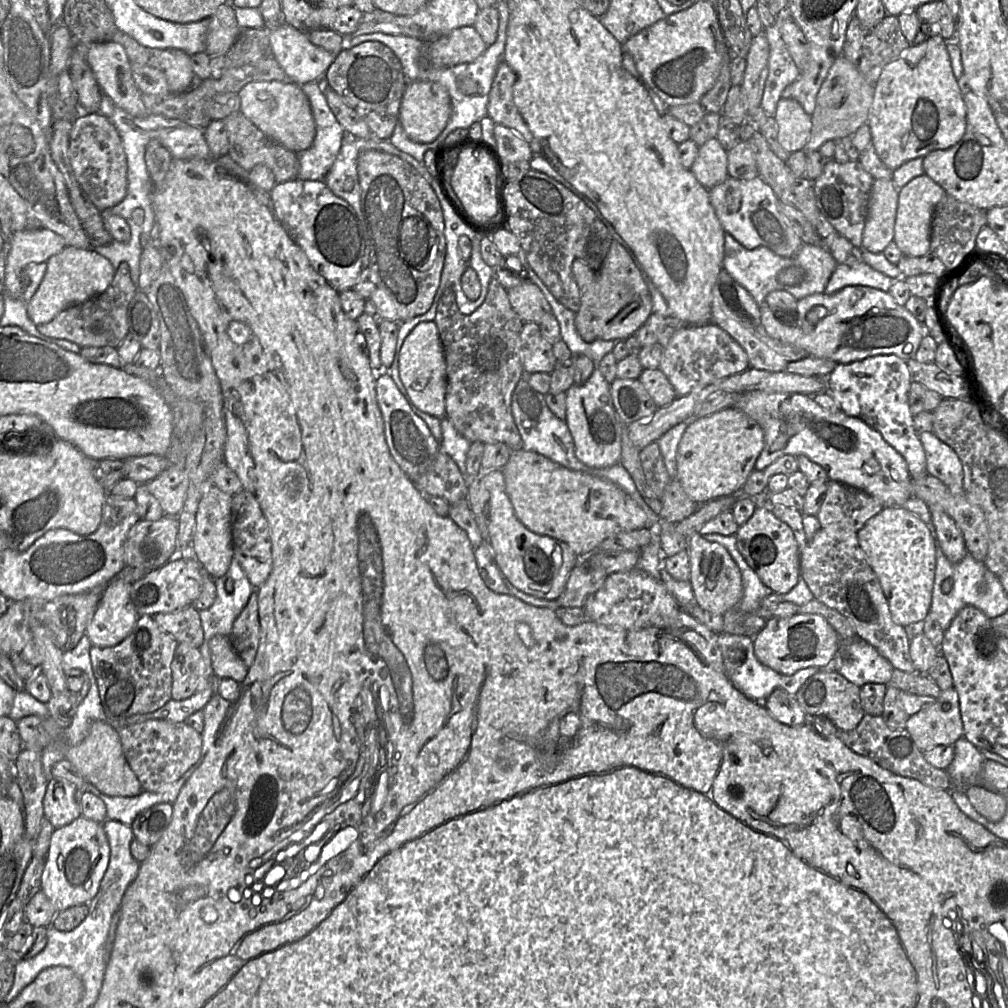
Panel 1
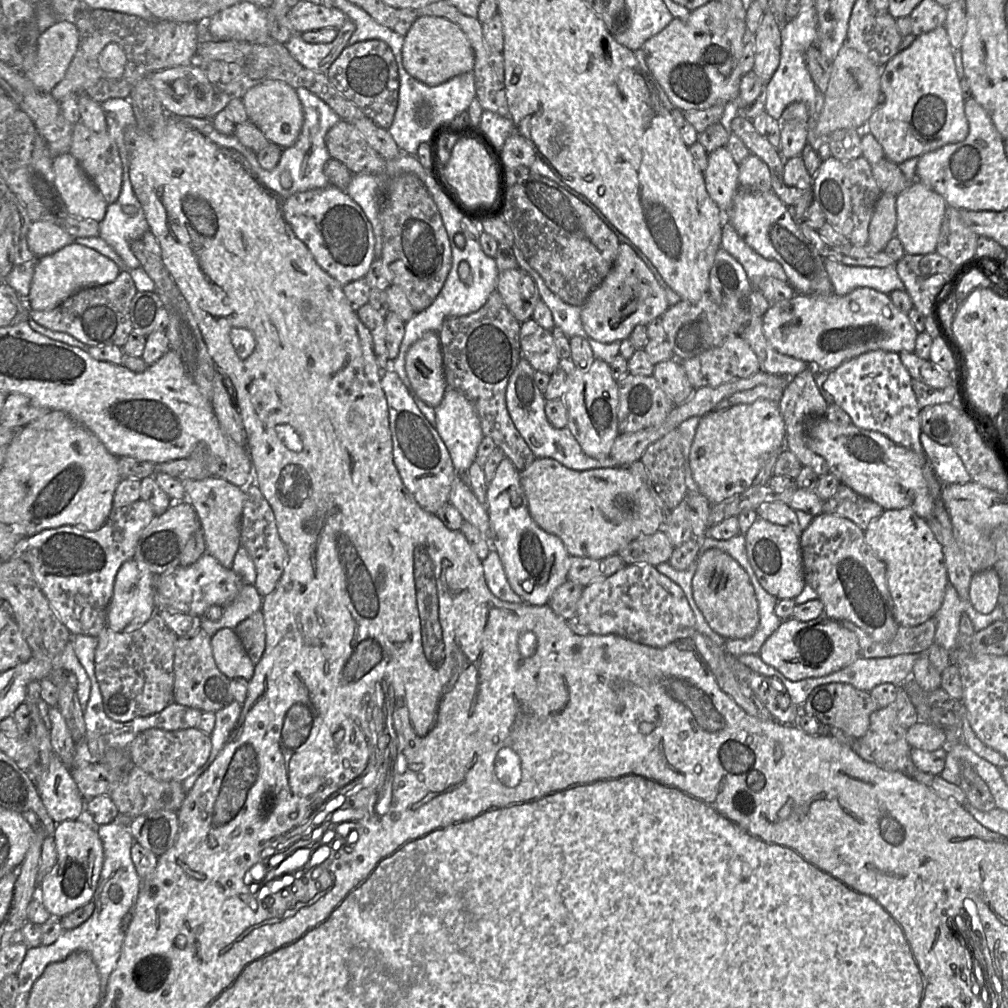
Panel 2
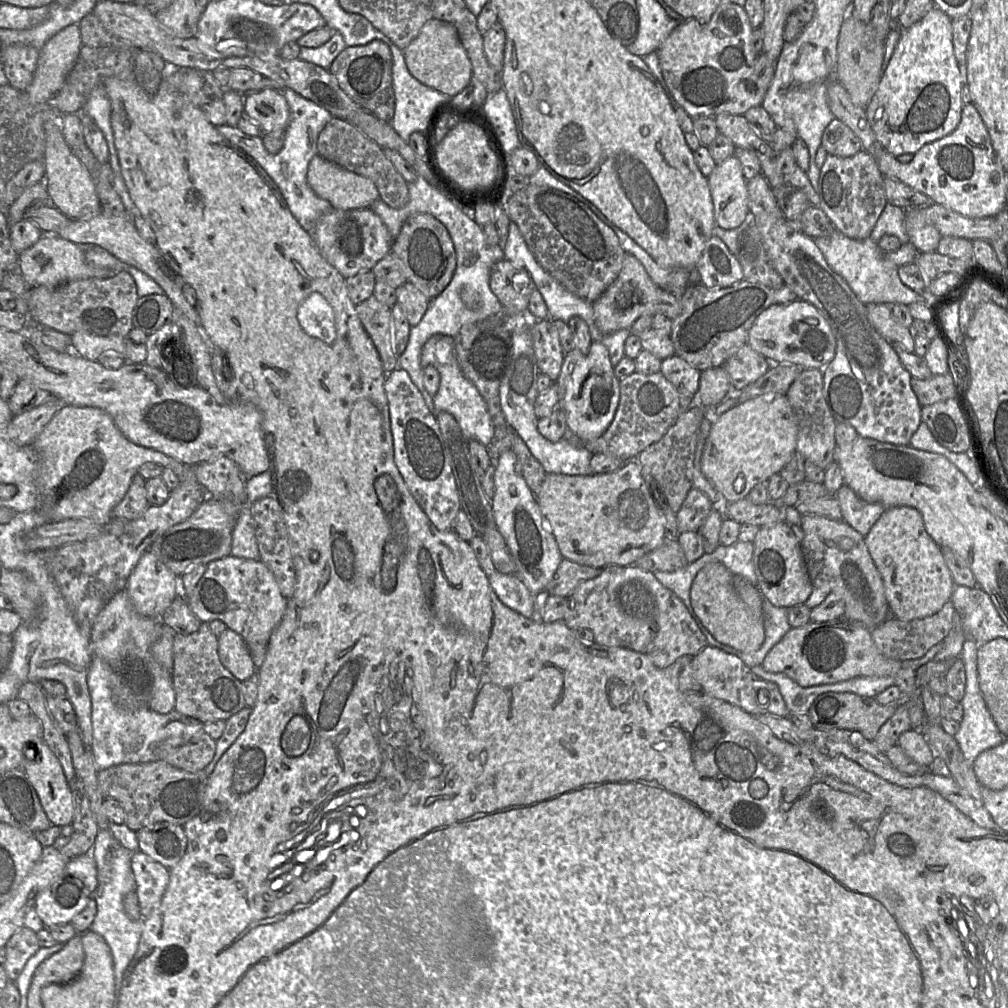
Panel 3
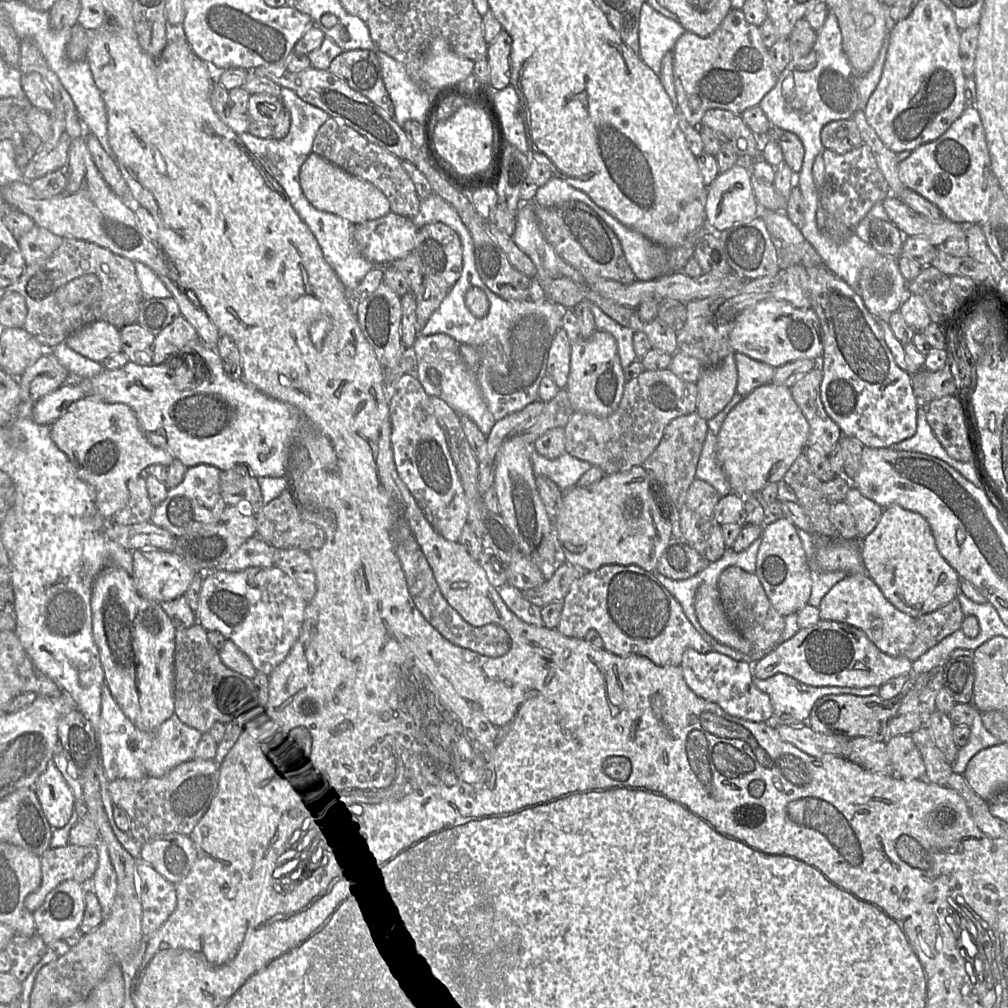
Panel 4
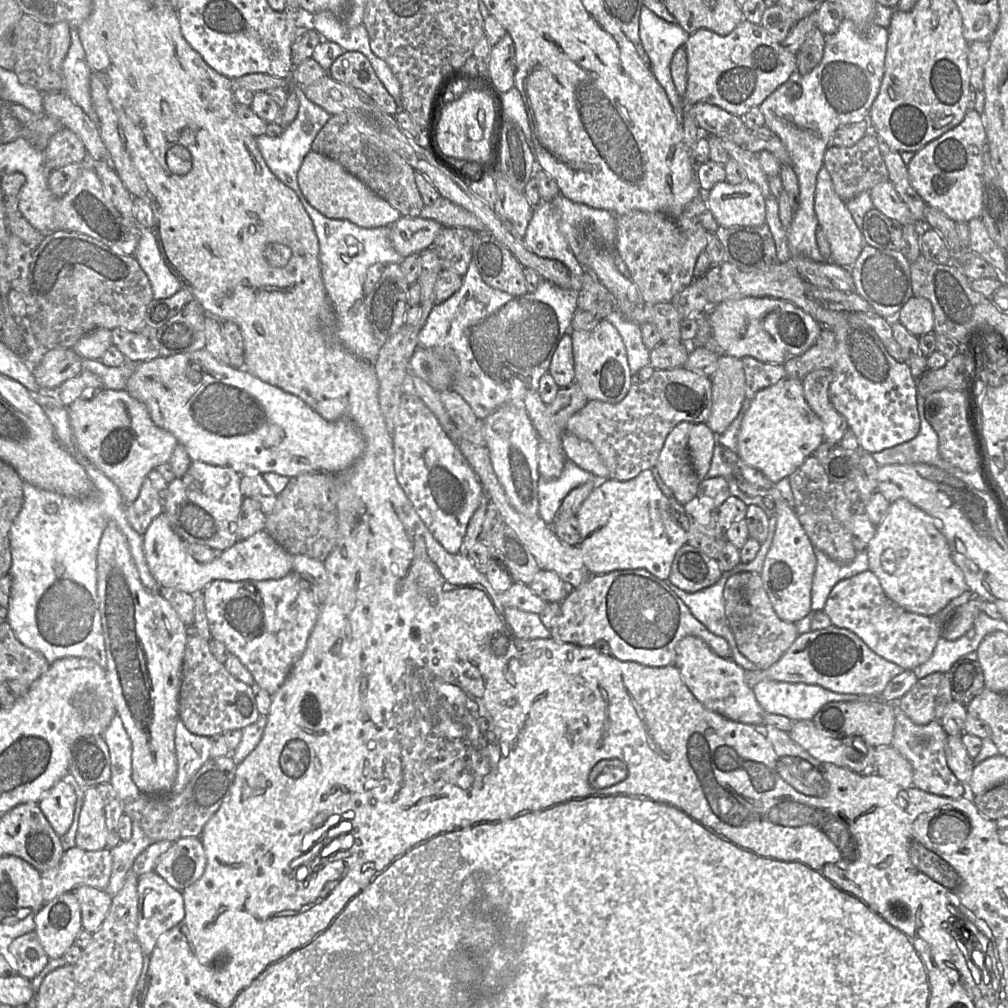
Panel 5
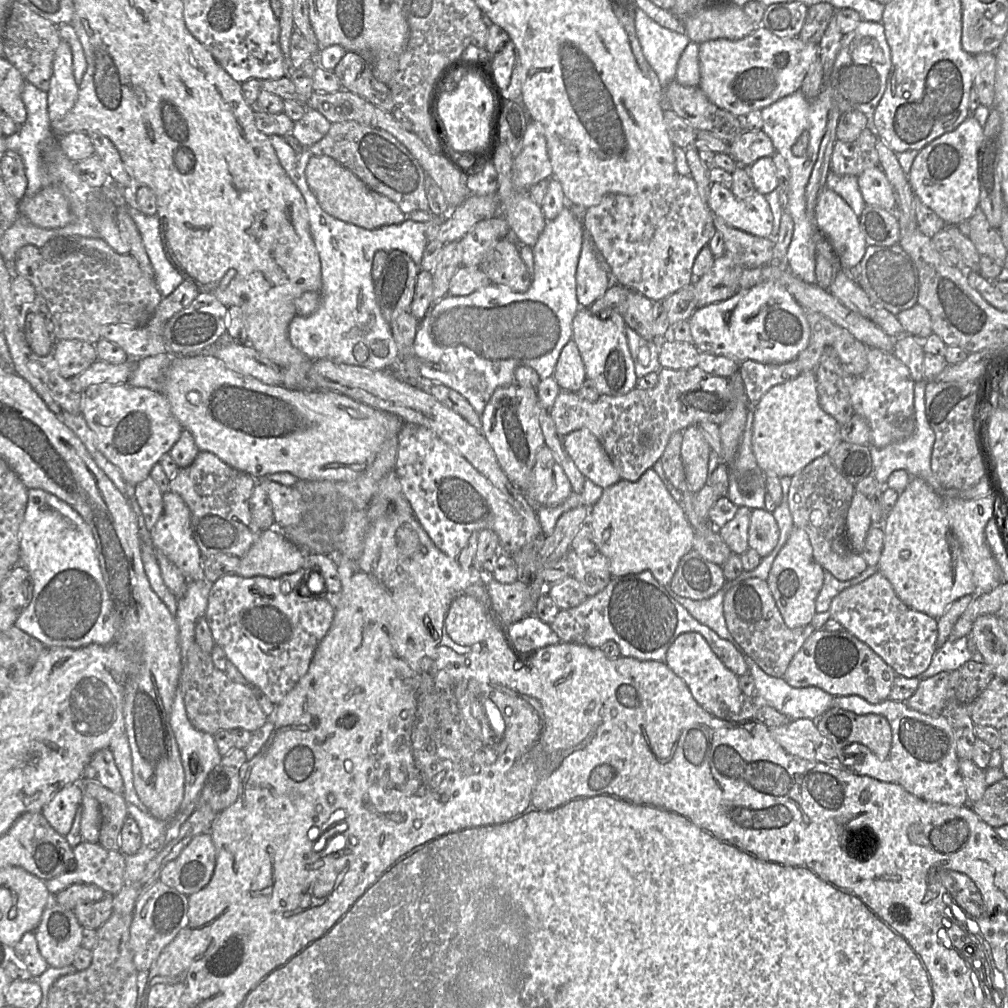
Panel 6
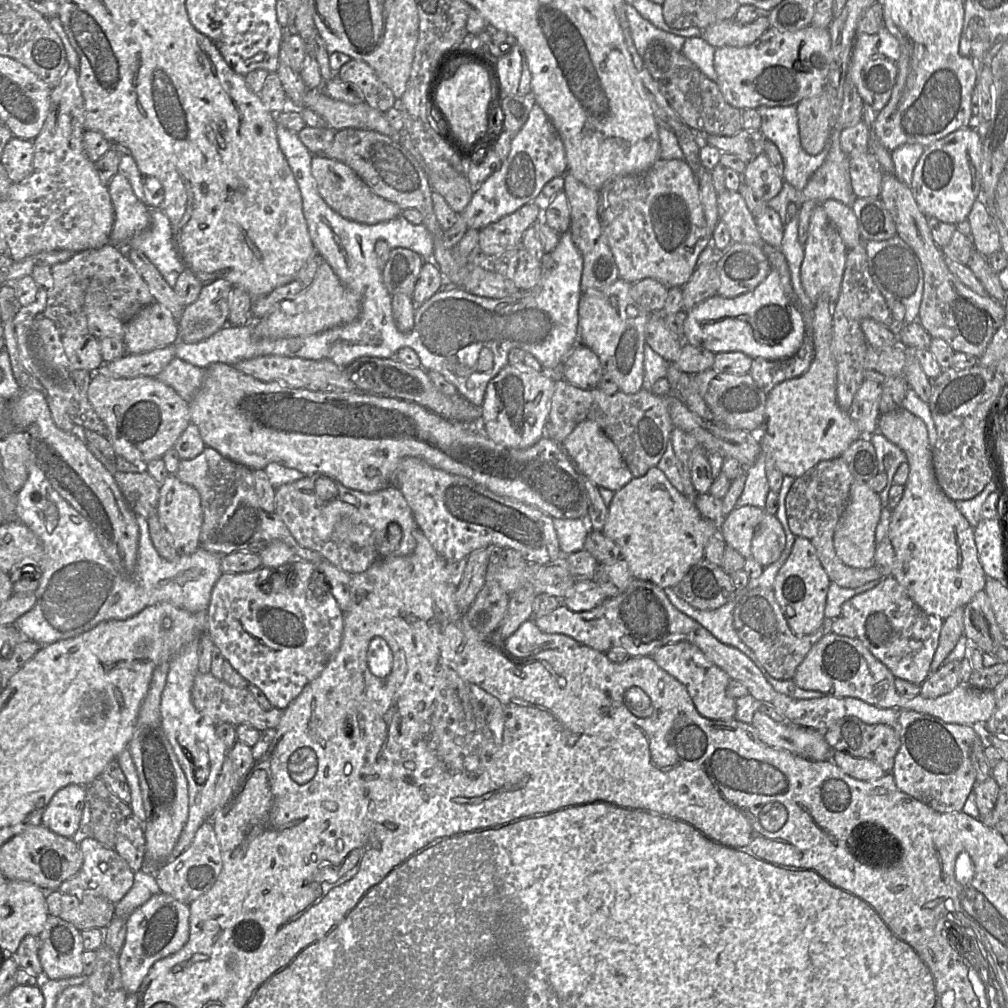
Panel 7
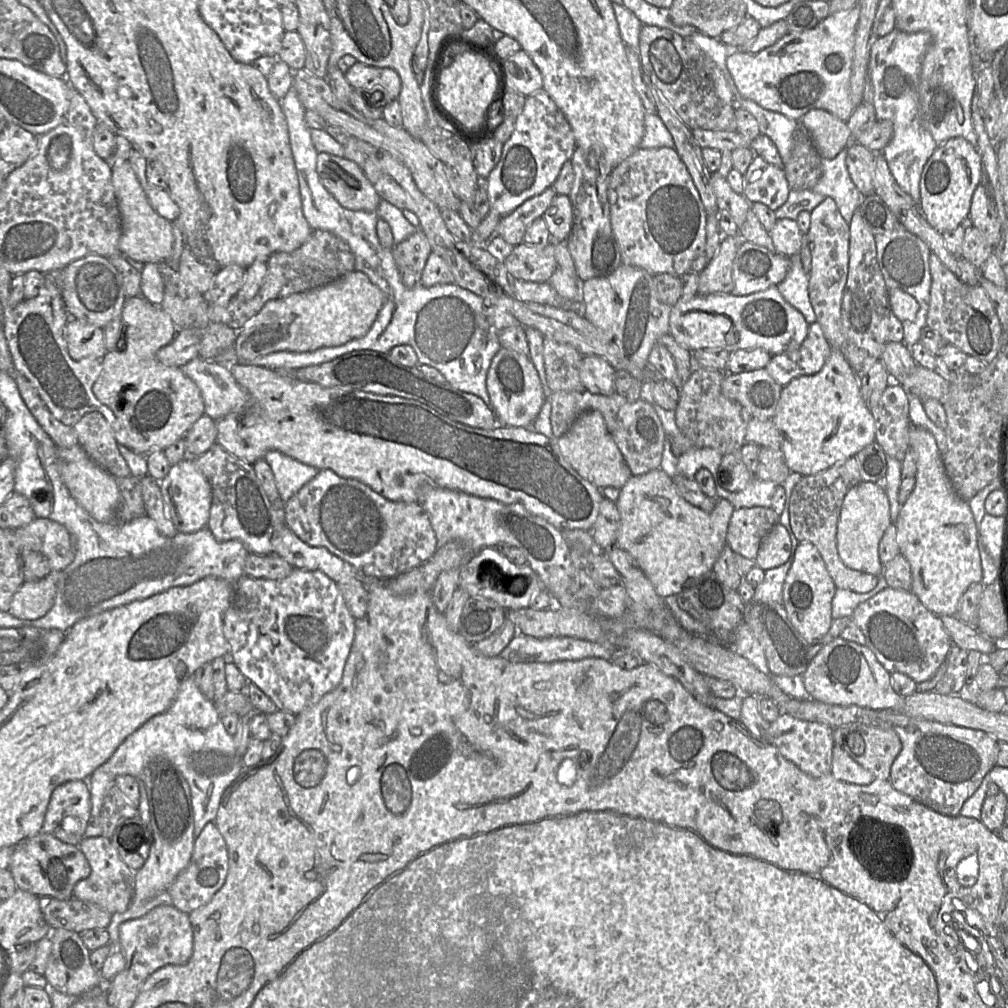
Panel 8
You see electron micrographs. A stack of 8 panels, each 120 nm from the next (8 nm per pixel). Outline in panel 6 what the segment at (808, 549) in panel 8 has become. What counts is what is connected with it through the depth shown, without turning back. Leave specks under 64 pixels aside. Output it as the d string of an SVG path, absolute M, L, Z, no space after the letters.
M794 526L776 556L766 580L786 626L795 629L809 625L816 612L816 598L824 582L824 569L813 556L807 533Z

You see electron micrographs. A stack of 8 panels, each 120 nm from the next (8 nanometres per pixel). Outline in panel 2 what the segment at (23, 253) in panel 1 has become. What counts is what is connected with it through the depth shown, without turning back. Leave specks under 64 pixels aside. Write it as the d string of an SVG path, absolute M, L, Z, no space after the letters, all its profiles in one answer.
M44 221L32 222L27 235L29 249L37 259L57 252L74 240L61 226Z

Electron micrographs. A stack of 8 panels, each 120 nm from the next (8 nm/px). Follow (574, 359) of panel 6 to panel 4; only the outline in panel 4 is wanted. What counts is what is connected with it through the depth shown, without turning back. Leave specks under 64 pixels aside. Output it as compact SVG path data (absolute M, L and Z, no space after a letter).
M559 329L553 339L547 360L547 374L559 389L565 388L568 382L571 346L566 331Z

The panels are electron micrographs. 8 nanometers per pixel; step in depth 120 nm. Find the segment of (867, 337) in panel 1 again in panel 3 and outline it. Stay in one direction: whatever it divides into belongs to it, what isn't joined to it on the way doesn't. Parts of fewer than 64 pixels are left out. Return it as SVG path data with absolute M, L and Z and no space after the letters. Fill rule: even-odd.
M797 299L763 310L754 321L747 344L773 364L824 369L835 357L836 340L830 324L812 304ZM867 304L866 312L870 324L885 340L900 344L906 352L915 352L914 332L894 319L888 304Z

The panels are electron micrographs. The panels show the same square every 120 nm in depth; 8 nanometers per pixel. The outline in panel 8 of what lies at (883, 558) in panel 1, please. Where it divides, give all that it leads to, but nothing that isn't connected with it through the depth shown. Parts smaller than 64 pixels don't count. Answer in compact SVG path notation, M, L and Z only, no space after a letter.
M911 424L909 450L912 450L915 454L916 482L913 492L907 501L901 505L895 525L900 554L906 558L911 568L911 592L935 615L957 615L958 603L964 592L970 585L982 580L976 523L968 500L962 499L952 487L944 468L942 455L931 432L923 427Z

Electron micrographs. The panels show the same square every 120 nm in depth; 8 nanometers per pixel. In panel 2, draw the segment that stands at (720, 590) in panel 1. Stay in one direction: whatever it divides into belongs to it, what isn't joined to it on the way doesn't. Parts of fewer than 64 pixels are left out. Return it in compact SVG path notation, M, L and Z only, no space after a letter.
M711 548L700 555L692 578L692 595L708 625L720 636L746 639L755 633L759 611L754 588L746 572L727 553Z

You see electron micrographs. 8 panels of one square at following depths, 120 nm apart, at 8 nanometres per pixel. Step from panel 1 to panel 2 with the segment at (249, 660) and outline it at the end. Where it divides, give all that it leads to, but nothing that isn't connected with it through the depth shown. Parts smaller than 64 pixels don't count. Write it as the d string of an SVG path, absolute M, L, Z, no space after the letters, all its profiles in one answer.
M261 610L254 612L234 629L252 663L256 665L265 650L266 631Z

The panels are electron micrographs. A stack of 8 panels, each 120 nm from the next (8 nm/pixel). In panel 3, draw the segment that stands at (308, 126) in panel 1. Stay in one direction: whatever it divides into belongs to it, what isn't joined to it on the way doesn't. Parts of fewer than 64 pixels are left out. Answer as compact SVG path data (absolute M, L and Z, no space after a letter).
M265 88L259 92L253 92L253 93L248 93L245 95L244 97L244 111L247 113L247 115L254 121L256 122L263 130L264 133L269 133L275 130L281 130L281 129L286 129L288 122L289 122L289 118L290 118L290 108L289 105L287 103L287 100L282 92L281 89L290 89L290 88Z

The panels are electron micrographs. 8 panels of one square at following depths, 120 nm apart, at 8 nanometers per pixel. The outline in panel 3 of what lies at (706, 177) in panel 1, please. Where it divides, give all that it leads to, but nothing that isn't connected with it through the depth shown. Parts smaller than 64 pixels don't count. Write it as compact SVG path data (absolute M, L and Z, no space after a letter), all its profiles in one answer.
M732 155L716 164L707 180L715 225L730 230L742 228L751 221L747 180L736 156Z

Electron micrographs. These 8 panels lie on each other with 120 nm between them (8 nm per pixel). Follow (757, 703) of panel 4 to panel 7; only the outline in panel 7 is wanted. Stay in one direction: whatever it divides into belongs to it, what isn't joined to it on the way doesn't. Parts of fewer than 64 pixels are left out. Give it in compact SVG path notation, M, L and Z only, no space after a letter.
M686 641L667 644L657 649L651 657L661 669L684 685L703 717L713 720L735 719L736 702L729 696L727 689L731 678L708 660L697 646Z

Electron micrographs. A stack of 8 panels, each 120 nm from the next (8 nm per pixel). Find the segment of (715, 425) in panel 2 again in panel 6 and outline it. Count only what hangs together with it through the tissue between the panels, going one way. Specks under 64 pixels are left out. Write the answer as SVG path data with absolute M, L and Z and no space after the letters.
M815 370L773 386L753 407L752 451L763 473L792 477L841 441L842 427L819 404Z

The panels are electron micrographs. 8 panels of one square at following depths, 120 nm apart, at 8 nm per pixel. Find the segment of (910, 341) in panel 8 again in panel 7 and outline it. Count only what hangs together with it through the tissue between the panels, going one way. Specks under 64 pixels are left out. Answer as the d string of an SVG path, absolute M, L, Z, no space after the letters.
M898 235L888 240L865 243L870 275L885 298L890 311L893 303L900 302L905 307L904 323L909 324L918 321L924 275L916 253Z

